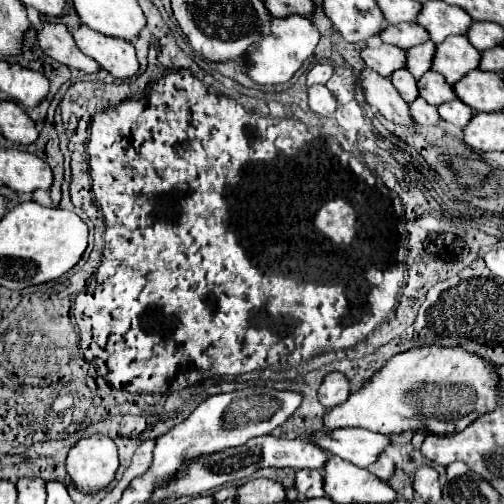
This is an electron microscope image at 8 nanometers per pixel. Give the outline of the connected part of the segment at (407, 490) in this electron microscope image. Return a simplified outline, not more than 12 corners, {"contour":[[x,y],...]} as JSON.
{"contour":[[397,470],[389,482],[403,500],[413,500],[411,476]]}

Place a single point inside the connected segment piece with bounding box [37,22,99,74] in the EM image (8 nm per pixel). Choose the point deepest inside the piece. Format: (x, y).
(54, 39)

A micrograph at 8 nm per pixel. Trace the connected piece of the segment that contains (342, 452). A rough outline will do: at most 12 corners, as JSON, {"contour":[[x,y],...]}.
{"contour":[[337,428],[309,436],[329,454],[367,468],[391,446],[385,434]]}

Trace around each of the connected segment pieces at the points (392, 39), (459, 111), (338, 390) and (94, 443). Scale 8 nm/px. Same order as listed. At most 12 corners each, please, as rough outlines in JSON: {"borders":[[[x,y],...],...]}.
{"borders":[[[417,22],[385,26],[383,42],[413,48],[429,40]],[[461,100],[439,106],[445,122],[465,128],[473,118],[473,110]],[[331,372],[319,386],[319,400],[329,410],[349,398],[349,382]],[[93,434],[67,454],[67,474],[87,496],[117,474],[117,446]]]}

